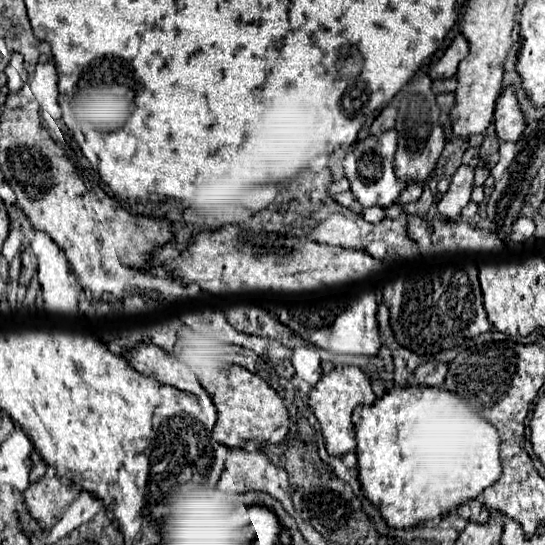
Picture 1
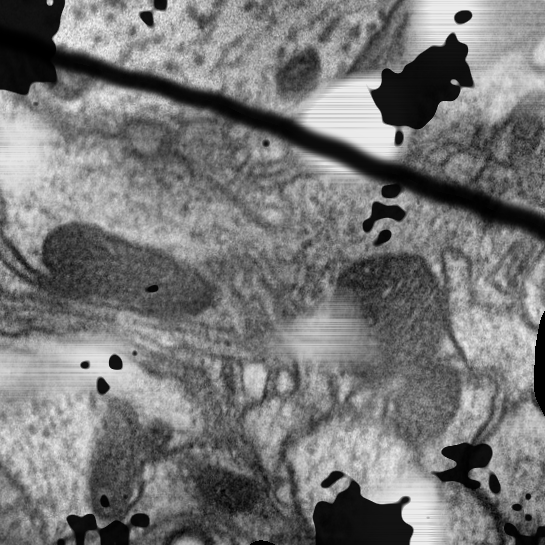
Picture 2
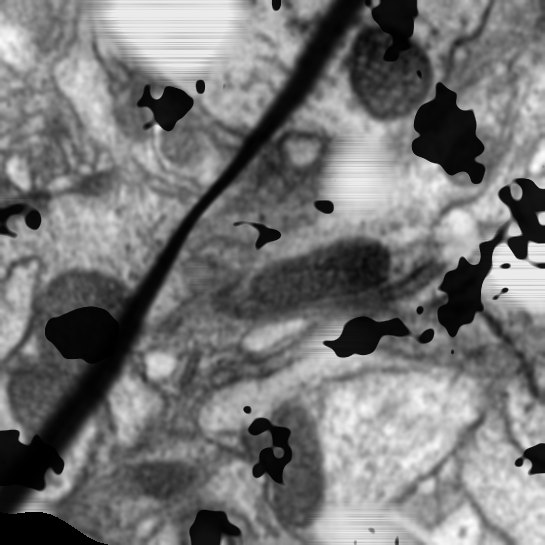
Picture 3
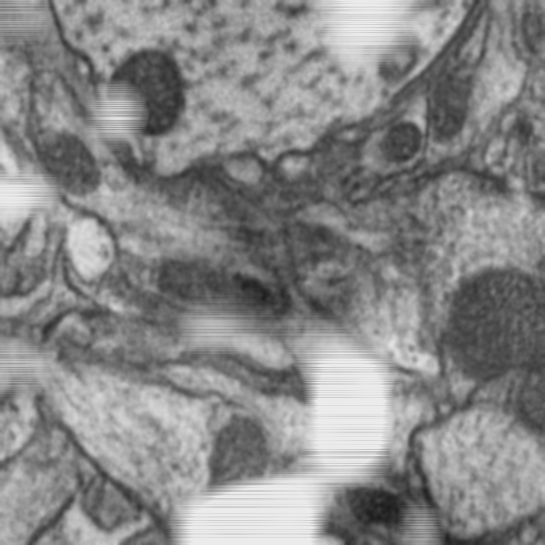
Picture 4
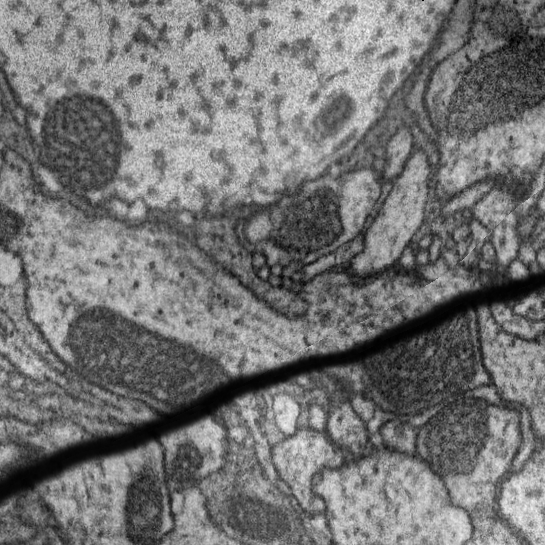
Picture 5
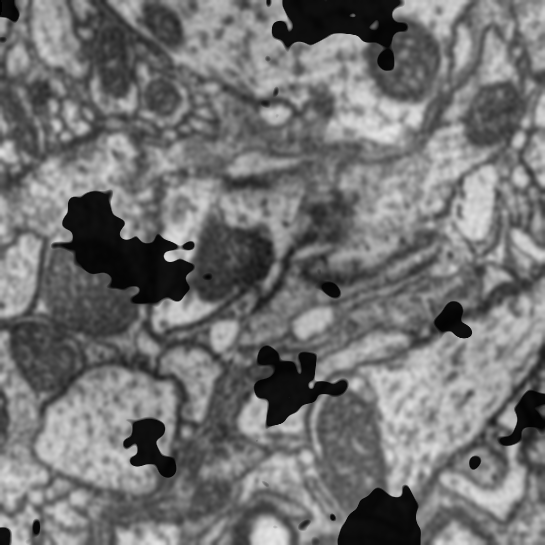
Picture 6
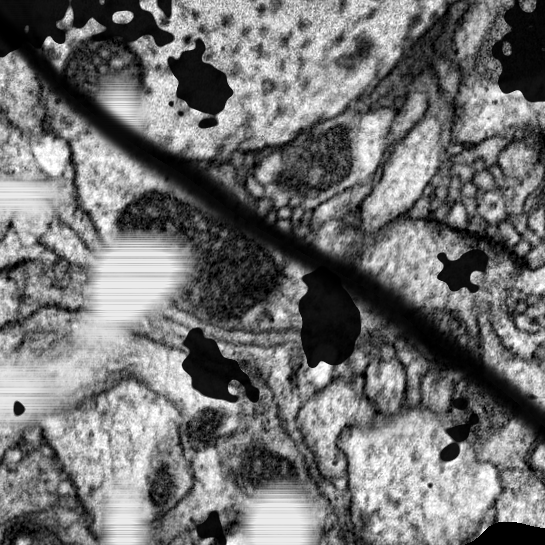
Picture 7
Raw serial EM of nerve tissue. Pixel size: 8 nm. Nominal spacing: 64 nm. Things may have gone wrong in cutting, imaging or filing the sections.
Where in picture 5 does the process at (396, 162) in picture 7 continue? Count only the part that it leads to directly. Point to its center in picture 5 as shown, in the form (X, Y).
(401, 216)

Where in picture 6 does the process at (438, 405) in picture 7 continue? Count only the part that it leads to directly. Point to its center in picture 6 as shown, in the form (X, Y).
(96, 352)

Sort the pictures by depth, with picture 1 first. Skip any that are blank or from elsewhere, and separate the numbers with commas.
1, 6, 4, 3, 2, 5, 7

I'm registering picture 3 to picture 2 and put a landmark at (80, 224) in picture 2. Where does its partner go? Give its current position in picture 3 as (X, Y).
(357, 237)

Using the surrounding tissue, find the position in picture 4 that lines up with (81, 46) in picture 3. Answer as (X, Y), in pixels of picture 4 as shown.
(495, 53)

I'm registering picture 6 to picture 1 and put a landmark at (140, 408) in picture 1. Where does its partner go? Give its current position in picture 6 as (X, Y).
(387, 387)

